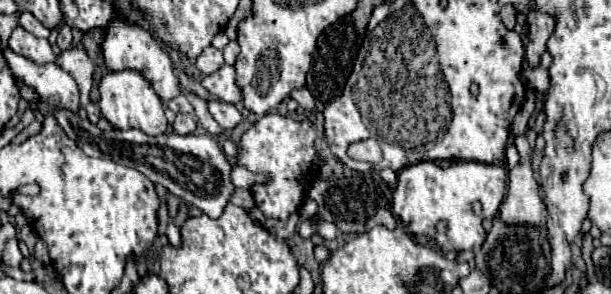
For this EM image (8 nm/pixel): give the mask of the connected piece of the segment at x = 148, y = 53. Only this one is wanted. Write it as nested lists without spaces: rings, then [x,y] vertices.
[[[109,25],[109,33],[105,33],[103,55],[109,71],[123,71],[123,69],[139,71],[153,85],[155,93],[161,97],[163,103],[167,103],[169,99],[181,93],[179,79],[173,71],[173,63],[169,59],[167,49],[149,31],[145,31],[139,25]]]

